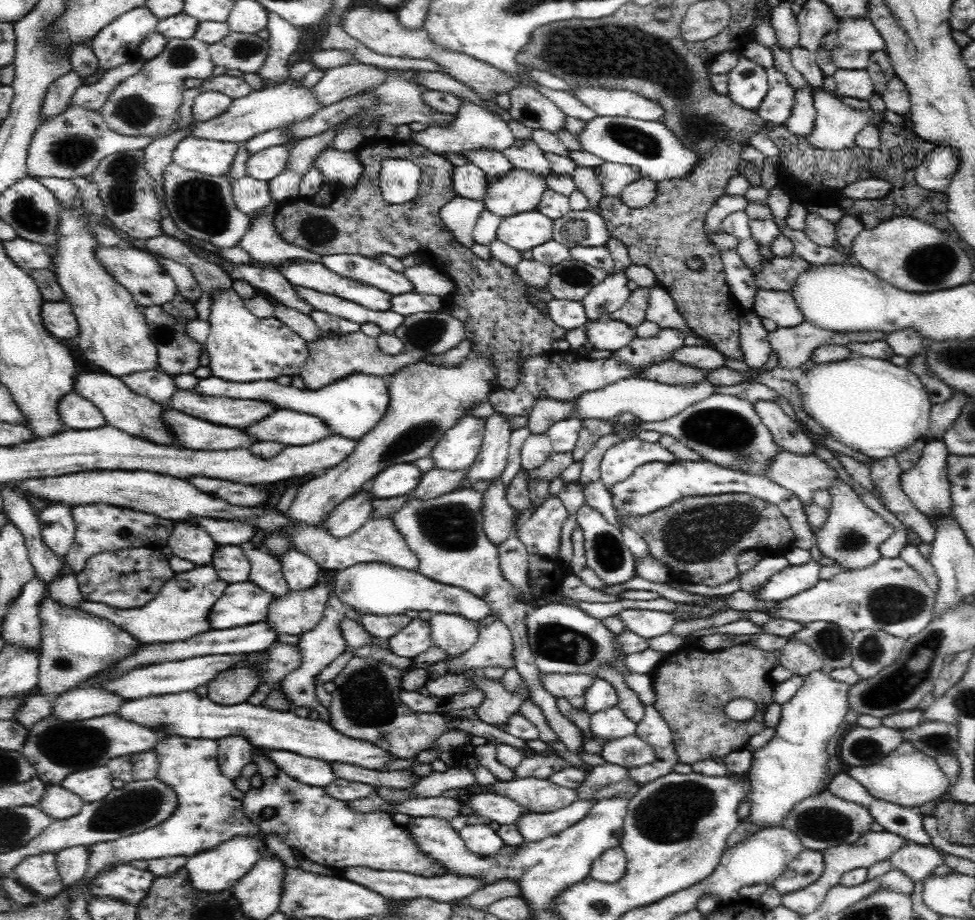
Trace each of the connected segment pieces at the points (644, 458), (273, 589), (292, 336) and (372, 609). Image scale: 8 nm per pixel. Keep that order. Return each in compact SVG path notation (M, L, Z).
M637 436L625 438L610 446L603 454L600 464L601 481L608 491L617 483L626 480L635 468L646 462L673 463L676 455L668 452L660 443L650 443Z
M243 542L239 544L244 554L249 558L251 564L250 582L258 586L259 589L272 595L272 599L282 598L289 593L289 584L285 579L281 562L268 553L262 553L254 545Z
M233 289L216 293L209 324L211 325L211 331L204 344L204 350L206 350L209 358L210 376L226 382L246 383L274 381L280 376L294 377L301 374L302 365L306 362L308 356L306 341L276 318L256 318L252 314L248 303L242 300Z
M358 562L335 576L335 593L342 604L365 614L378 616L404 614L406 610L428 611L432 614L460 615L470 622L480 622L490 615L490 607L481 598L458 586L430 580L416 571L399 569L384 562Z

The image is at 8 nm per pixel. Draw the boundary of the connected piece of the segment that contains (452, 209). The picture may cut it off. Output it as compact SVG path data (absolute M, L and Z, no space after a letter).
M456 195L450 202L442 206L441 219L454 239L471 250L475 244L473 228L482 210L484 210L482 201Z

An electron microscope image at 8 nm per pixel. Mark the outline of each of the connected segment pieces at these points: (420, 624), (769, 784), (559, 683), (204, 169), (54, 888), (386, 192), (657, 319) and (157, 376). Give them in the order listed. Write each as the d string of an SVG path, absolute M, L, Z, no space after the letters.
M413 618L402 630L390 636L387 642L392 654L412 660L433 645L430 625L424 620Z
M821 670L814 671L805 677L804 684L796 694L780 706L781 718L775 727L775 736L761 750L752 753L752 763L746 772L750 784L750 793L747 796L747 799L750 799L748 814L739 822L756 825L758 830L766 827L782 827L786 815L789 815L797 807L797 804L805 801L806 798L829 790L829 786L832 784L830 778L834 778L836 772L829 770L828 749L830 748L830 740L838 734L838 730L841 729L849 713L850 687L849 684L831 679Z
M544 674L540 675L544 688L558 698L565 698L574 708L585 708L585 692L590 688L593 679L585 674Z
M189 135L178 142L172 160L186 170L222 177L229 172L238 149L236 142Z
M56 853L28 857L14 870L15 878L36 897L54 896L65 888L58 874Z
M389 158L381 162L378 186L382 198L390 204L411 201L419 191L421 170L411 160Z
M655 285L649 290L645 320L659 324L661 329L675 328L682 332L688 332L689 329L684 318L678 313L670 294L660 285Z
M148 370L140 374L130 374L120 378L132 393L146 397L168 407L173 394L178 392L174 380L159 370Z

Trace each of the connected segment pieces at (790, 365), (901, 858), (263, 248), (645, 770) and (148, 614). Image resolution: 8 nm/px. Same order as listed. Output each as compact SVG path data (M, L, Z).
M804 322L792 328L780 328L770 331L766 339L770 343L770 352L777 357L777 366L783 370L804 370L802 366L811 360L814 350L824 345L838 344L848 346L848 342L872 342L884 340L882 332L850 332L838 334L830 330L820 330L817 326Z
M906 839L890 858L891 867L901 870L918 882L932 875L934 869L946 865L945 858L928 844L918 844Z
M272 202L248 214L248 230L243 235L239 246L254 261L262 262L269 268L286 263L291 258L306 258L319 262L320 255L284 242L274 226L274 217L279 204Z
M653 704L646 706L644 712L645 716L637 724L635 735L653 748L658 759L654 763L628 769L627 777L641 786L672 773L674 766L679 763L670 728L662 715Z
M212 564L194 566L191 570L175 573L170 580L166 580L164 586L158 590L158 594L149 600L142 608L119 609L104 603L84 601L79 609L91 615L105 618L118 628L132 635L132 639L141 644L148 642L174 642L174 640L186 640L200 632L210 630L208 625L208 612L228 586L227 582L220 580L218 573Z

